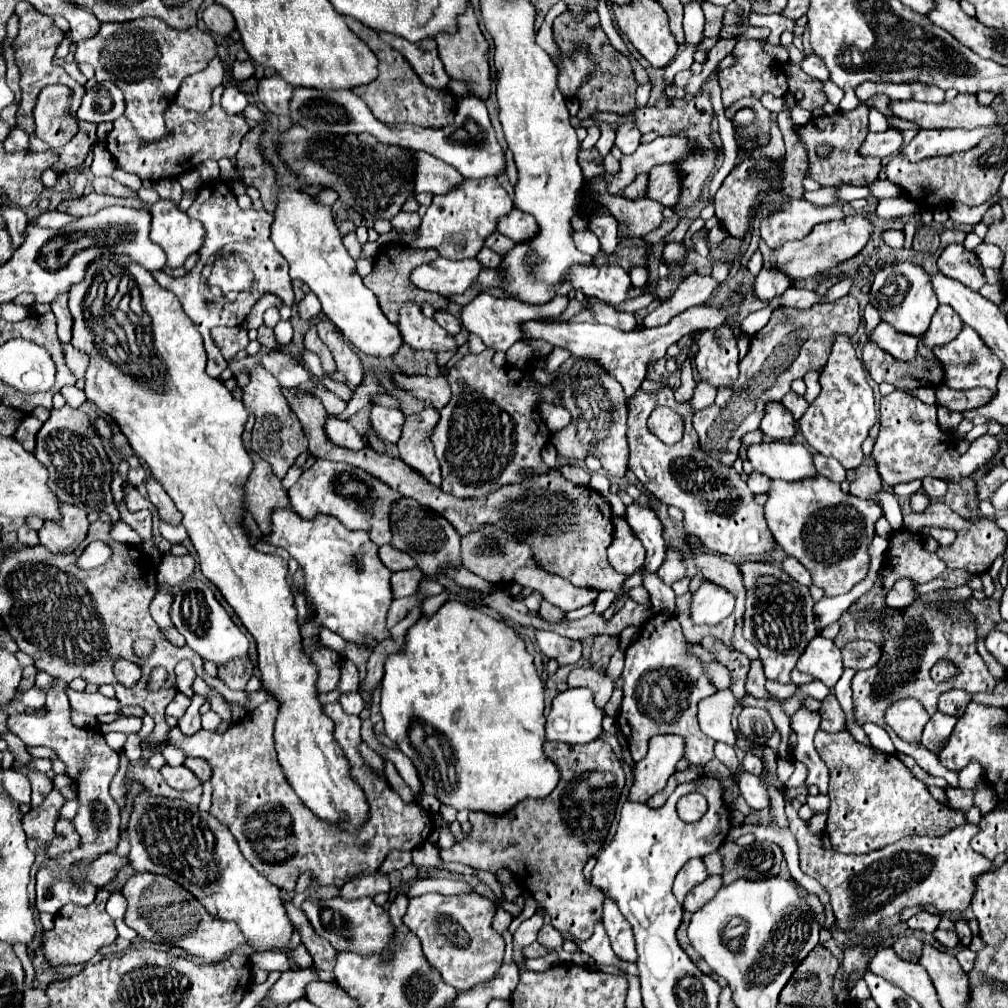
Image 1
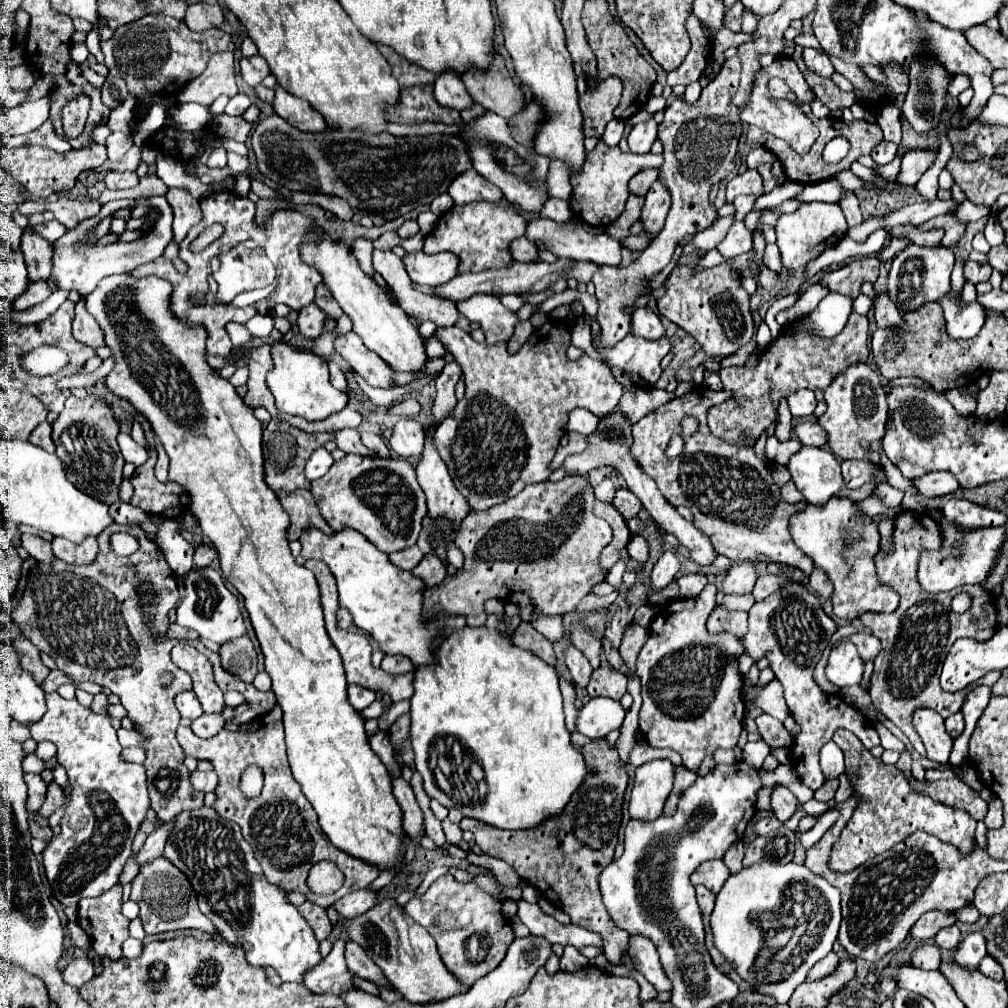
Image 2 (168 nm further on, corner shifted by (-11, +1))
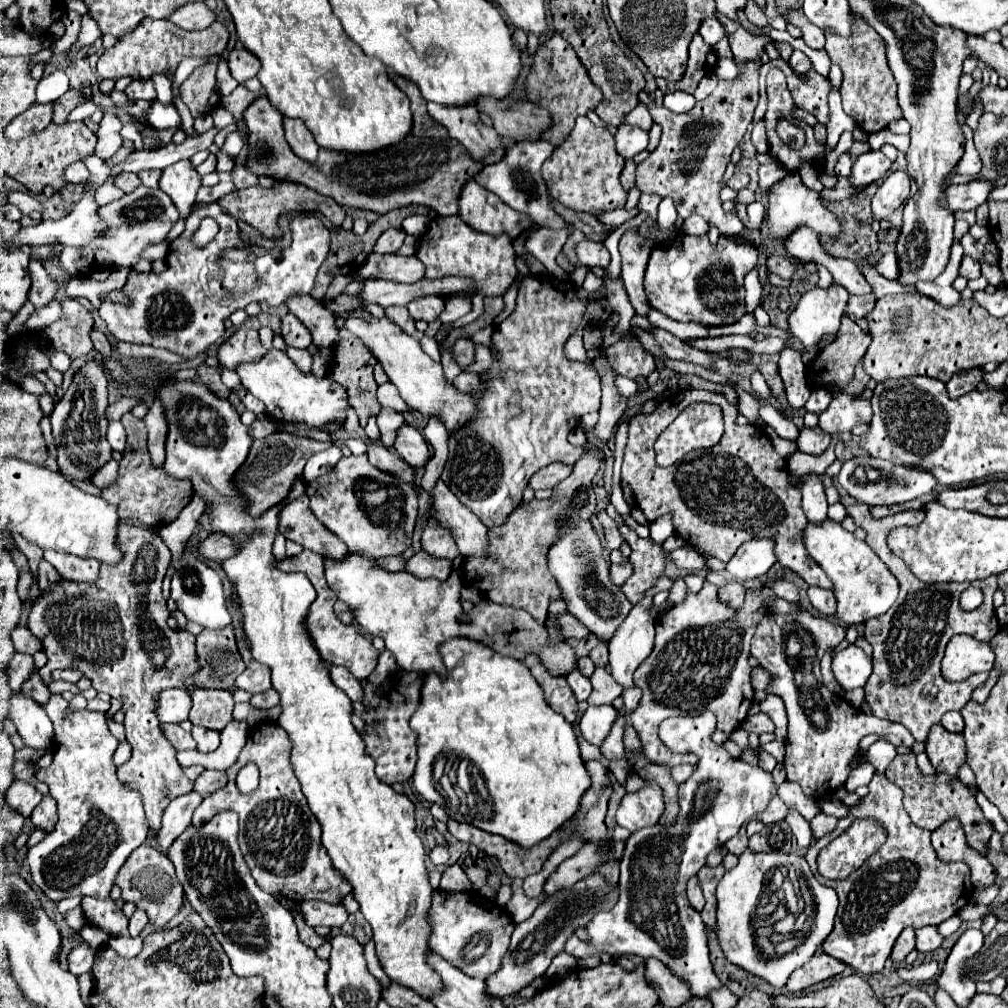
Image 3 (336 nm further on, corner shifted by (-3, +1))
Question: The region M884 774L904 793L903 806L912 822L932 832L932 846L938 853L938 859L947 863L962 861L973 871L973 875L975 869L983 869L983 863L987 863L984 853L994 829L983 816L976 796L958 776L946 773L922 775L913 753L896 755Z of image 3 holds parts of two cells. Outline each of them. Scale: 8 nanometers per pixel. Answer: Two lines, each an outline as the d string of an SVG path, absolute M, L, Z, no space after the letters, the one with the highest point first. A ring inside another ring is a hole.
M913 753L896 755L884 774L904 793L903 806L915 825L932 832L951 818L959 819L966 833L968 845L975 848L976 852L980 852L980 854L986 852L994 829L983 816L981 807L975 800L976 796L967 789L966 784L962 783L958 776L952 777L946 773L936 773L933 776L922 775Z
M956 818L932 831L932 846L938 853L938 859L947 863L962 861L973 871L973 875L975 869L983 869L983 863L987 863L984 854L968 845L966 833Z

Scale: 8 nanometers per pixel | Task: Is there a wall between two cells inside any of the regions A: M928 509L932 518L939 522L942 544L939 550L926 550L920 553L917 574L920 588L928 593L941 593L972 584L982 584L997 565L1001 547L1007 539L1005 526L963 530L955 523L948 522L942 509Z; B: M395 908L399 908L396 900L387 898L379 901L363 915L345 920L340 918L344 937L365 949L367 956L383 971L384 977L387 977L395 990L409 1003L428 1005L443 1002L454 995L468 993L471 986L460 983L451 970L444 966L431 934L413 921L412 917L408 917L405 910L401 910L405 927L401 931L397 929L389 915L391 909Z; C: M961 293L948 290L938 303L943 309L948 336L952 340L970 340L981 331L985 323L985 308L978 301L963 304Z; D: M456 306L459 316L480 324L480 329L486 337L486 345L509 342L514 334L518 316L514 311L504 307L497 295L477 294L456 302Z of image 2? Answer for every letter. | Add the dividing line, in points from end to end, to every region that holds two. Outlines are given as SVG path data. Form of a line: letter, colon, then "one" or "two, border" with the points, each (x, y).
A: one
B: one
C: one
D: one

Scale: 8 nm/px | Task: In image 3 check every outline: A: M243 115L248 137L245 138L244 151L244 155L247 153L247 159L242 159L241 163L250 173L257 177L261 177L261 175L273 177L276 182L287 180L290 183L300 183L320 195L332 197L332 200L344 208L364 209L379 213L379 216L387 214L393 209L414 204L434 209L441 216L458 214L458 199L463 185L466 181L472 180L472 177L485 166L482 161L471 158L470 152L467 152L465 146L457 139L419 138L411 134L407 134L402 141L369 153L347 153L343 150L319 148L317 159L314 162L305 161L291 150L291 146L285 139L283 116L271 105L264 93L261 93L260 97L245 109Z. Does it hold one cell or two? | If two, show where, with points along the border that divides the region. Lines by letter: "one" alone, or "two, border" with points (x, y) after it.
A: one

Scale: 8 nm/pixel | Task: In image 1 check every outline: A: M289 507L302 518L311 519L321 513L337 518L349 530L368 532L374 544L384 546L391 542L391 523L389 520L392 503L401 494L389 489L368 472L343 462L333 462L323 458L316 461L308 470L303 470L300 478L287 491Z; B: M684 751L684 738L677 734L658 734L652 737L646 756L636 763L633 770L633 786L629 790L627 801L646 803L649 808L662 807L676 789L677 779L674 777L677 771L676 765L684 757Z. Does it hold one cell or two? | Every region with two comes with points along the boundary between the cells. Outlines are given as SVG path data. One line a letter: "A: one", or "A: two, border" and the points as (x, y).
A: one
B: two, border (673, 776), (667, 780), (662, 789), (644, 802)

